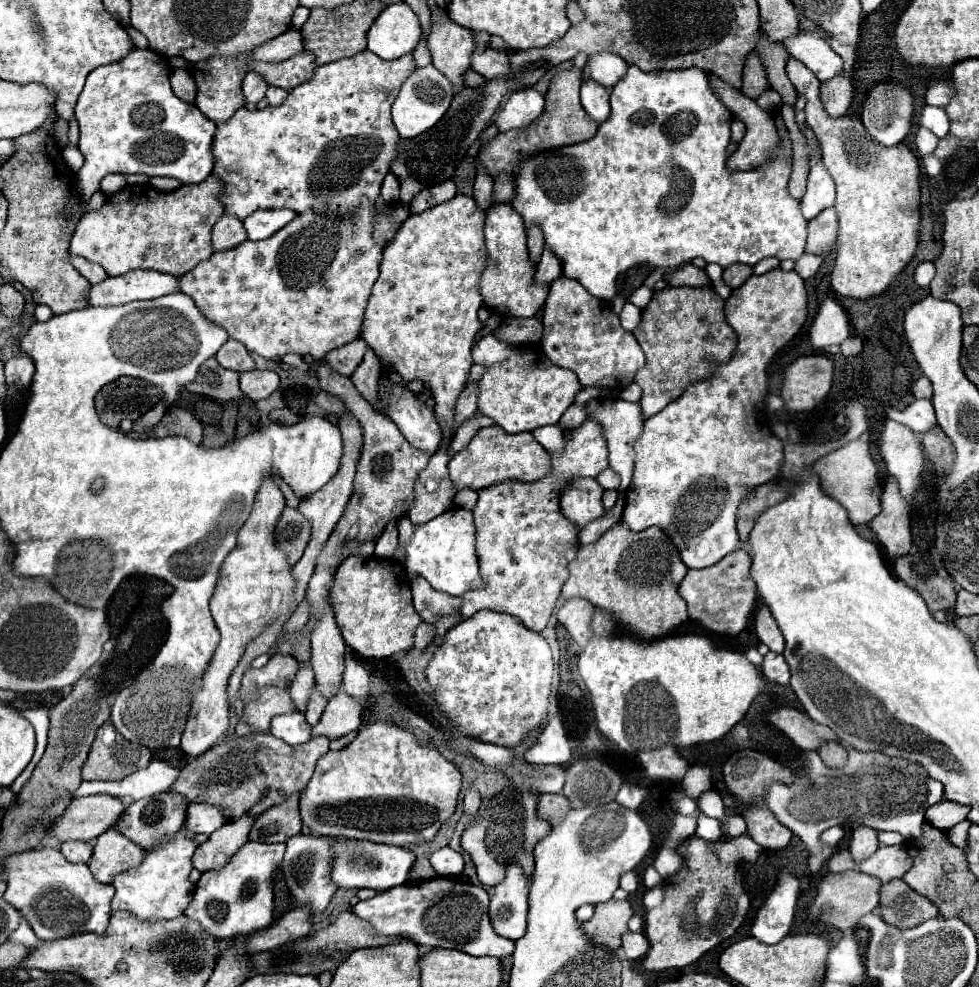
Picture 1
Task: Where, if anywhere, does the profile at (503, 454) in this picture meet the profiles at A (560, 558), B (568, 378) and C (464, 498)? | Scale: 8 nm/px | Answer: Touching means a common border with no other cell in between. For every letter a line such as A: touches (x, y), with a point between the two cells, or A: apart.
A: touches (519, 480)
B: touches (511, 433)
C: touches (469, 488)

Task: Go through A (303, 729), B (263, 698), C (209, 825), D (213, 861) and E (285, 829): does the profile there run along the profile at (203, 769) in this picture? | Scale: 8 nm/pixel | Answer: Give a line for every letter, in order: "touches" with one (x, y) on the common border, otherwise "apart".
A: touches (288, 743)
B: touches (260, 732)
C: touches (213, 805)
D: touches (243, 815)
E: touches (279, 803)

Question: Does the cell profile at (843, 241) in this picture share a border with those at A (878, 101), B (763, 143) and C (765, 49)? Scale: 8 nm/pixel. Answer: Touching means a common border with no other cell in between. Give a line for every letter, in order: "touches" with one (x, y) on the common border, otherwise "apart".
A: touches (874, 139)
B: apart
C: touches (788, 76)

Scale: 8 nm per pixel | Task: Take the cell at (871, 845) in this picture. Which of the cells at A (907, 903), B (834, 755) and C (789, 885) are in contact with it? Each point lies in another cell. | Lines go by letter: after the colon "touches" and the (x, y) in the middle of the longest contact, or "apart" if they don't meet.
A: apart
B: apart
C: apart

